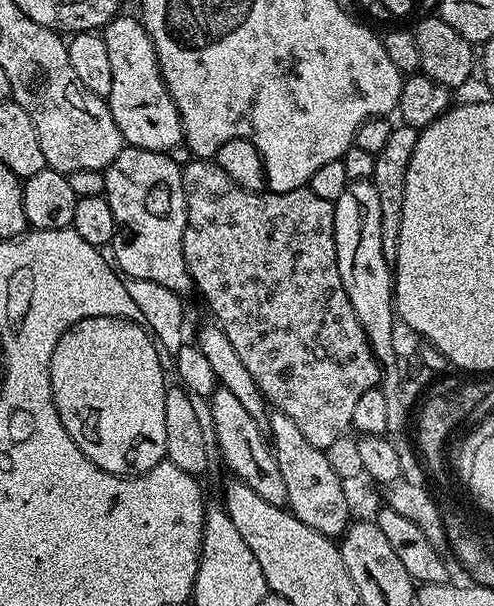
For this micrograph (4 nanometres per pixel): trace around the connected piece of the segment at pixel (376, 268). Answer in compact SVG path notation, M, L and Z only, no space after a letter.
M373 181L365 182L349 182L344 188L340 200L334 202L334 239L336 240L336 268L340 268L340 284L344 284L344 292L348 292L348 300L352 304L352 308L356 312L356 318L360 320L360 324L364 328L364 332L368 336L368 344L372 348L375 358L383 367L389 368L398 362L398 354L394 351L394 322L396 326L396 311L394 308L394 280L392 277L391 263L386 261L384 256L384 244L382 243L382 195L375 188Z

